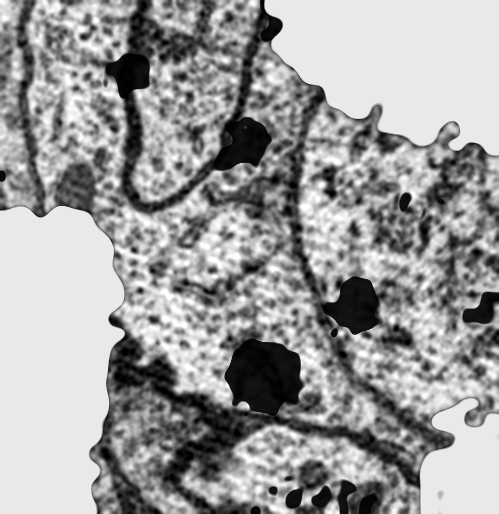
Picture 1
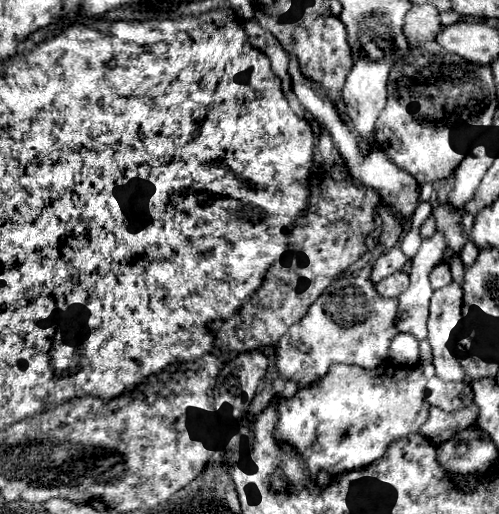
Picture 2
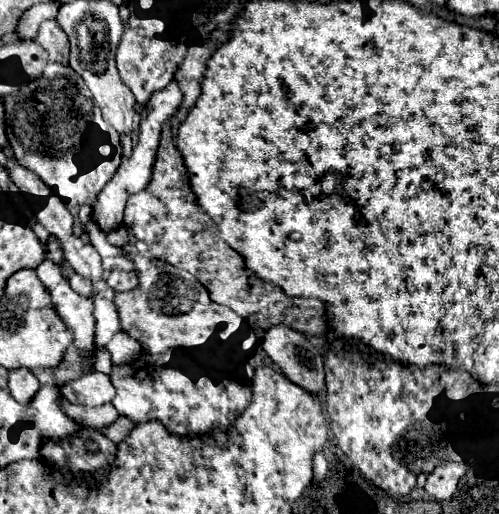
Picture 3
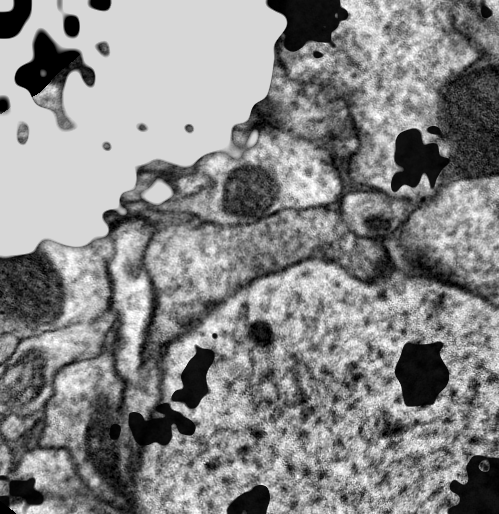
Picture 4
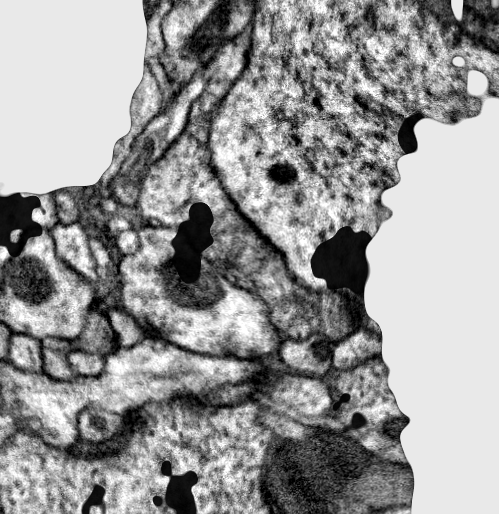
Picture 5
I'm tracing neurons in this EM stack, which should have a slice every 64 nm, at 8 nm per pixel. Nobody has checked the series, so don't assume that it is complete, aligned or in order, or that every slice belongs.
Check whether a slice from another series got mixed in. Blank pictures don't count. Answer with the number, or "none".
1

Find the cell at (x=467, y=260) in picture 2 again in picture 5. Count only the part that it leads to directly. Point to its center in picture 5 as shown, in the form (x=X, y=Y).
(x=73, y=247)

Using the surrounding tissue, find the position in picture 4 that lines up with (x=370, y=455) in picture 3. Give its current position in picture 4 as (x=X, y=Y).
(x=490, y=196)

